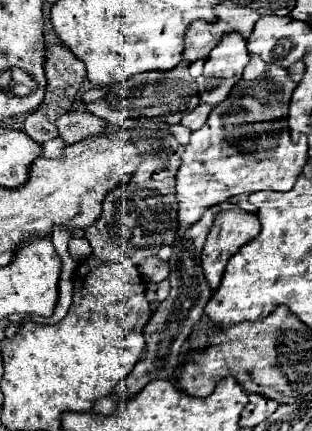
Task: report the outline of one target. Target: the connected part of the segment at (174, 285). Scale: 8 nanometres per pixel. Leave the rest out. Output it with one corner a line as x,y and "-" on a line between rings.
216,208
206,210
206,214
202,214
202,218
198,222
194,222
194,226
190,226
190,230
186,230
186,234
172,244
174,250
172,250
172,256
168,260
168,264
170,264
170,276
168,276
170,296
158,306
158,310
154,312
154,316
150,318
150,322
144,328
146,350
144,350
142,358
138,360
136,368
112,392
122,402
126,402
130,396
138,394
152,380
158,380
158,378
170,380
172,378
172,374
178,366
182,344
190,338
194,324
198,324
204,316
204,308
212,296
212,290
204,282
204,272
200,266
200,254
202,254
202,246
206,242
206,236
210,232
210,226
214,222
214,214
216,214

